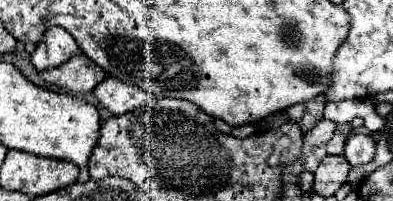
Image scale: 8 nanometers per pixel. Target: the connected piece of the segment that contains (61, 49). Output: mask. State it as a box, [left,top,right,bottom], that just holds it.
[32,26,80,70]

